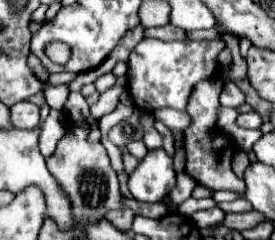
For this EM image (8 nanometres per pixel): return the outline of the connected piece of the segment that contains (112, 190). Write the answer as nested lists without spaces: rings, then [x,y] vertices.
[[[69,122],[63,138],[57,144],[57,150],[47,158],[49,172],[63,184],[63,190],[67,196],[71,196],[71,202],[75,204],[75,216],[83,216],[83,220],[101,220],[109,210],[115,208],[131,208],[135,214],[141,214],[148,218],[159,219],[167,216],[165,204],[147,204],[147,202],[135,202],[135,200],[123,200],[119,194],[119,180],[115,170],[111,168],[107,150],[101,142],[89,142],[89,128]]]

